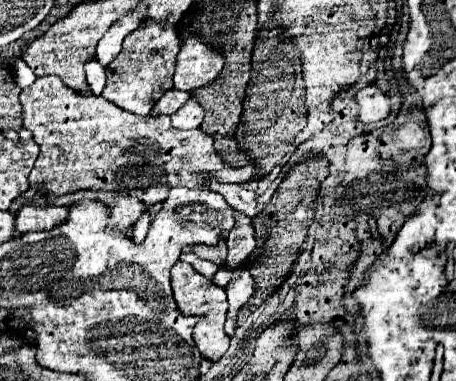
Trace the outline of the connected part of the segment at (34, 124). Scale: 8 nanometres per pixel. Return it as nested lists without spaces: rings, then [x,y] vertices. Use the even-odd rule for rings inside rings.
[[[54,75],[38,77],[30,87],[22,89],[20,105],[22,105],[22,125],[28,131],[32,131],[34,141],[40,147],[40,155],[30,173],[30,187],[42,191],[48,203],[52,203],[60,195],[86,189],[86,191],[128,193],[128,197],[136,197],[144,201],[148,207],[152,207],[154,203],[164,201],[168,197],[168,189],[172,187],[184,185],[192,189],[204,189],[204,175],[212,175],[218,181],[226,183],[246,183],[254,179],[252,163],[240,169],[226,165],[216,155],[212,137],[206,135],[202,129],[180,131],[172,127],[168,115],[140,117],[128,113],[104,97],[76,93],[76,89],[64,85],[60,77]]]

